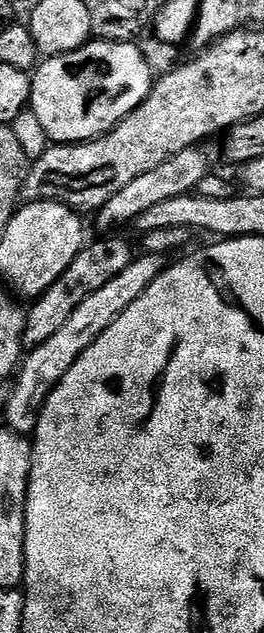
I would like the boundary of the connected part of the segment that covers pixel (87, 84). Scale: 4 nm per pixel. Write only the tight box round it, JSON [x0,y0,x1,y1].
[29,39,151,145]

